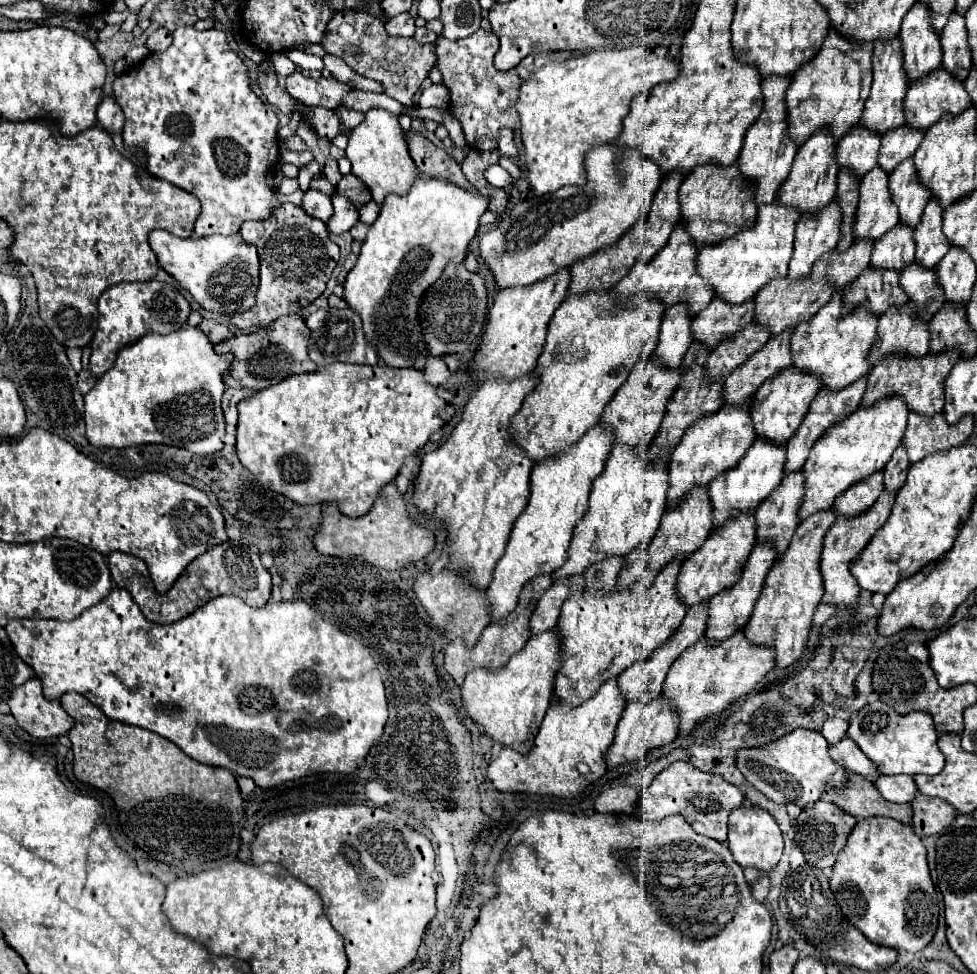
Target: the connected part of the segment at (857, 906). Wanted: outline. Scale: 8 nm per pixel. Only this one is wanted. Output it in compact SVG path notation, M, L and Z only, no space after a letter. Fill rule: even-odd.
M876 816L858 822L848 838L848 844L844 846L844 852L840 852L836 864L832 866L830 888L848 920L852 920L852 924L856 924L856 928L878 946L888 946L900 952L920 952L930 944L938 930L940 910L934 902L936 888L928 870L926 846L920 836L912 832L912 826L900 824L898 820Z

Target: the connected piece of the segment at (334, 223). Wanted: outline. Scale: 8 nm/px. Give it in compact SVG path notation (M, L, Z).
M340 194L332 196L332 204L334 204L334 214L326 222L326 228L332 234L344 234L344 232L348 232L358 222L358 210L354 208L352 202L348 202Z

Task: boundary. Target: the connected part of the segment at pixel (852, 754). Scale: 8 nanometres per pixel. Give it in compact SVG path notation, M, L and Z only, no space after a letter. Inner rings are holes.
M844 738L840 740L838 744L830 746L830 758L842 766L846 772L852 772L852 774L860 774L860 776L866 776L870 782L876 782L876 778L880 776L880 770L878 766L868 760L860 748L856 744L852 744L850 738Z

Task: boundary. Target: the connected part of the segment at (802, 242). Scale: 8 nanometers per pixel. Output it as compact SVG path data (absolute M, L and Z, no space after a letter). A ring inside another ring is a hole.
M836 200L816 220L798 220L796 224L796 234L794 234L794 254L790 258L790 268L788 268L788 278L804 278L810 274L812 264L822 258L826 252L834 250L838 244L840 236L840 210L836 208Z

